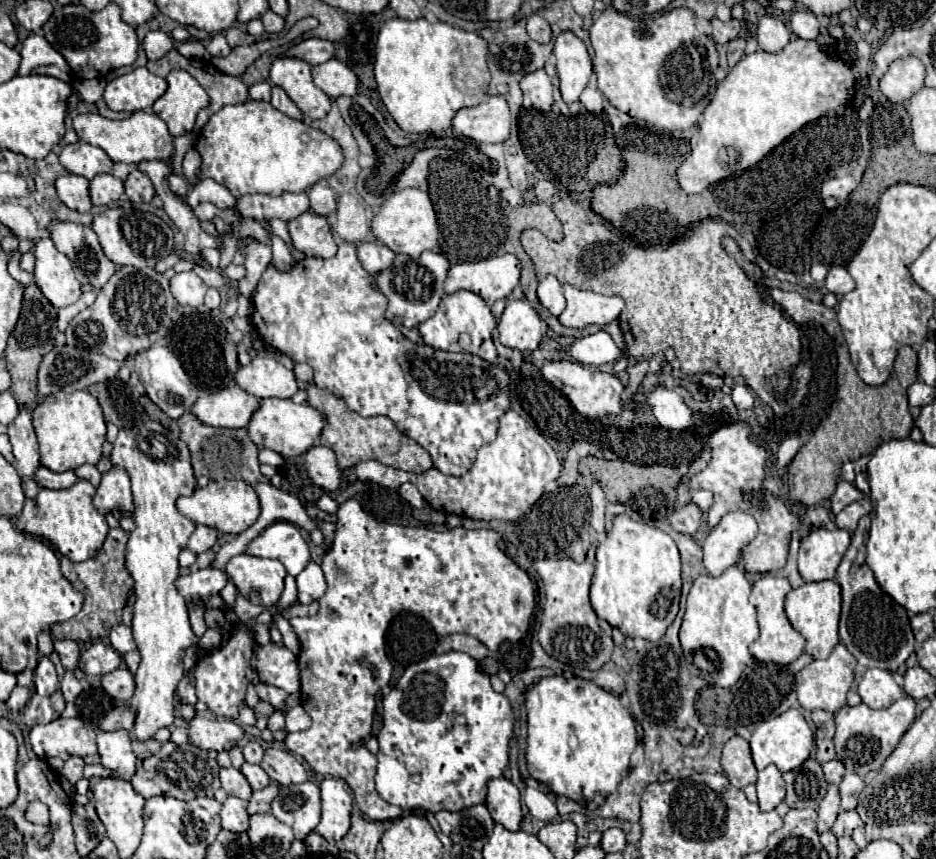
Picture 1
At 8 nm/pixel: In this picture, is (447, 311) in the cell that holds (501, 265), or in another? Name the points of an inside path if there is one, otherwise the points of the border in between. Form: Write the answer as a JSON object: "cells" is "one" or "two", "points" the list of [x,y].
{"cells":"two","points":[[445,294],[453,294],[458,290],[471,290],[474,294],[481,296],[490,307]]}

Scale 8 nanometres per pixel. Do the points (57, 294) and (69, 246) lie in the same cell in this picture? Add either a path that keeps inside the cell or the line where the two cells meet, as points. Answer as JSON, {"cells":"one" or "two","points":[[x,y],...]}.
{"cells":"two","points":[[46,235],[52,239],[56,248],[72,263],[74,274],[81,282],[81,285]]}

